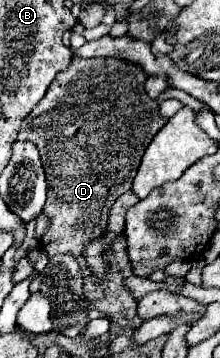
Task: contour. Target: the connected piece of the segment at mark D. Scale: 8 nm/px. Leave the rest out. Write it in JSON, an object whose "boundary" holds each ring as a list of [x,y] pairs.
{"boundary":[[[73,57],[71,65],[57,73],[55,81],[49,85],[45,97],[35,105],[35,109],[23,119],[23,125],[19,129],[17,139],[19,141],[31,141],[37,145],[43,161],[43,169],[47,175],[47,203],[45,203],[45,215],[49,217],[49,227],[45,235],[41,237],[41,249],[45,251],[47,257],[53,257],[55,253],[71,253],[83,275],[85,275],[85,299],[93,309],[103,311],[113,323],[119,327],[127,329],[139,329],[143,319],[137,315],[135,309],[135,299],[127,287],[123,287],[123,279],[133,275],[133,267],[127,261],[127,245],[125,237],[117,237],[117,241],[111,245],[111,251],[107,251],[109,259],[117,257],[117,263],[111,265],[111,277],[107,279],[105,287],[97,287],[91,281],[91,271],[87,269],[83,261],[83,245],[95,237],[99,237],[107,225],[107,213],[111,205],[117,201],[119,195],[127,193],[131,189],[133,177],[137,173],[139,161],[155,133],[165,125],[167,119],[159,115],[159,105],[147,97],[143,83],[147,75],[131,63],[125,61],[115,61],[115,59],[103,59],[103,57],[93,57],[93,59],[83,59],[83,57]]]}

